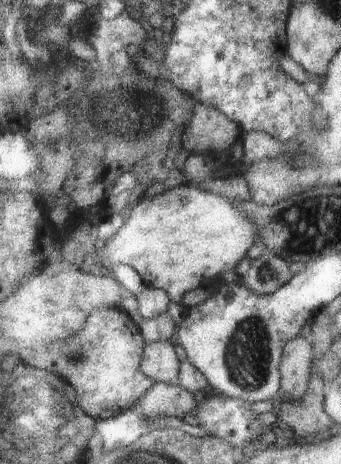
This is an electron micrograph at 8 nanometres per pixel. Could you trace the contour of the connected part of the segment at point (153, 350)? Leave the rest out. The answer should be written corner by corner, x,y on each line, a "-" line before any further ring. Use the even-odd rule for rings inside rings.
177,342
148,344
144,353
144,372
154,380
179,384
183,371
183,353

